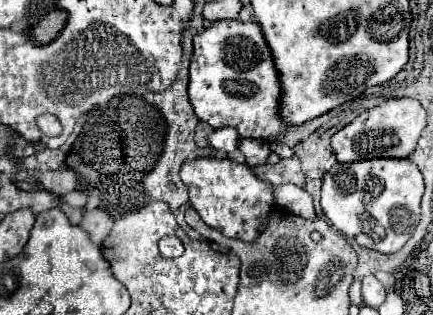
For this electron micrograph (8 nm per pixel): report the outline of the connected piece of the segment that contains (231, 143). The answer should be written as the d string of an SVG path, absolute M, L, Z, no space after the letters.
M222 127L222 129L212 131L208 135L208 143L220 153L238 157L238 133L234 127Z

